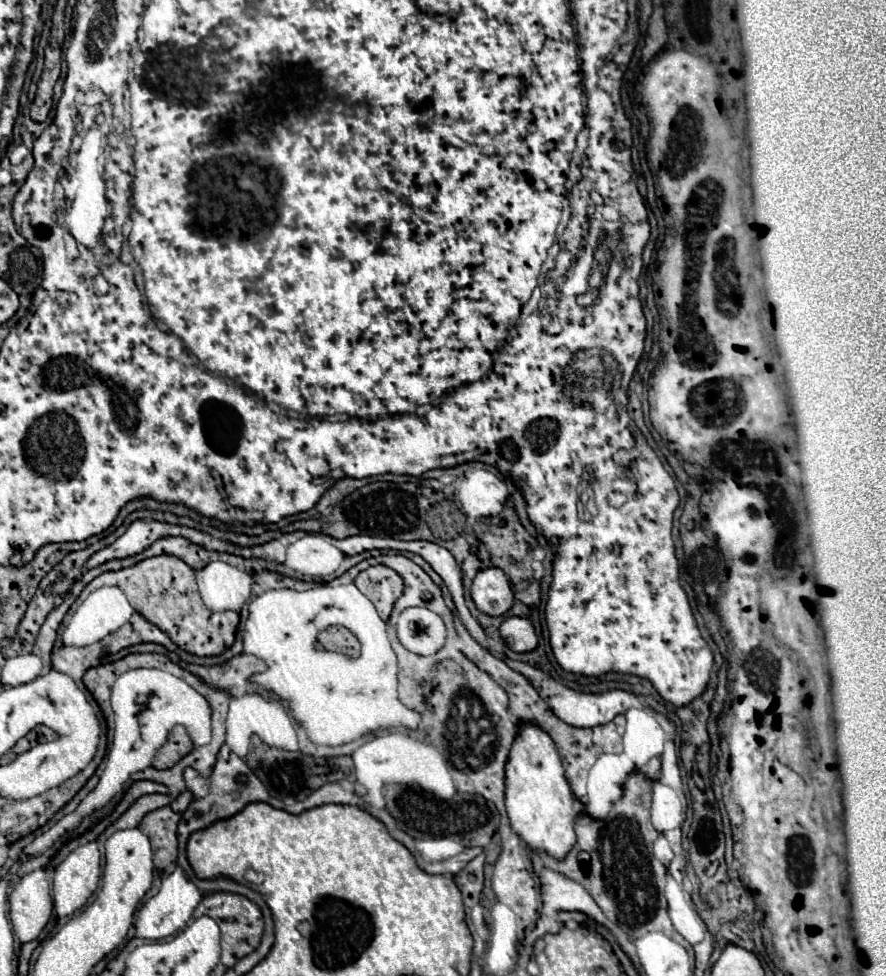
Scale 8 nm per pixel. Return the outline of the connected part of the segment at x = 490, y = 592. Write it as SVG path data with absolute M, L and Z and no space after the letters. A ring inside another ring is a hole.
M500 568L480 570L472 582L472 600L488 616L502 616L514 604L510 578Z

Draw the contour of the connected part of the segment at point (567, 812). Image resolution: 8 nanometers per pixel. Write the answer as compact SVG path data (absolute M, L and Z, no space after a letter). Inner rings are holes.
M522 722L518 728L518 734L514 738L514 744L508 754L506 762L506 812L510 818L512 830L534 850L544 850L554 858L564 858L570 848L576 842L574 834L574 804L572 804L572 790L564 778L564 766L560 760L560 754L556 750L556 744L552 738L536 724Z

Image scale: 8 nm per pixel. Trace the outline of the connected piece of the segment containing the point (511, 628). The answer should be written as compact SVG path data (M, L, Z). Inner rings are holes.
M512 616L512 618L504 620L500 626L500 634L514 652L530 652L538 644L534 626L528 618Z

